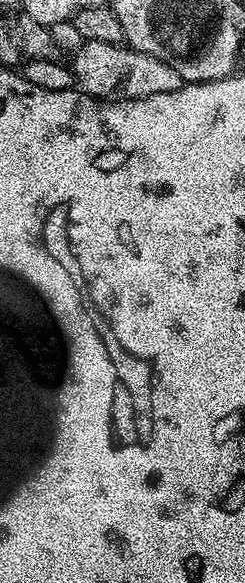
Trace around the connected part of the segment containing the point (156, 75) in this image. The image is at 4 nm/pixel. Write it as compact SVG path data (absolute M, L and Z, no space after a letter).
M94 40L85 42L71 55L70 69L74 82L92 98L101 100L119 100L122 98L145 98L158 96L158 92L174 92L185 85L182 76L170 68L170 64L162 64L154 56L146 56L119 42L103 42Z

